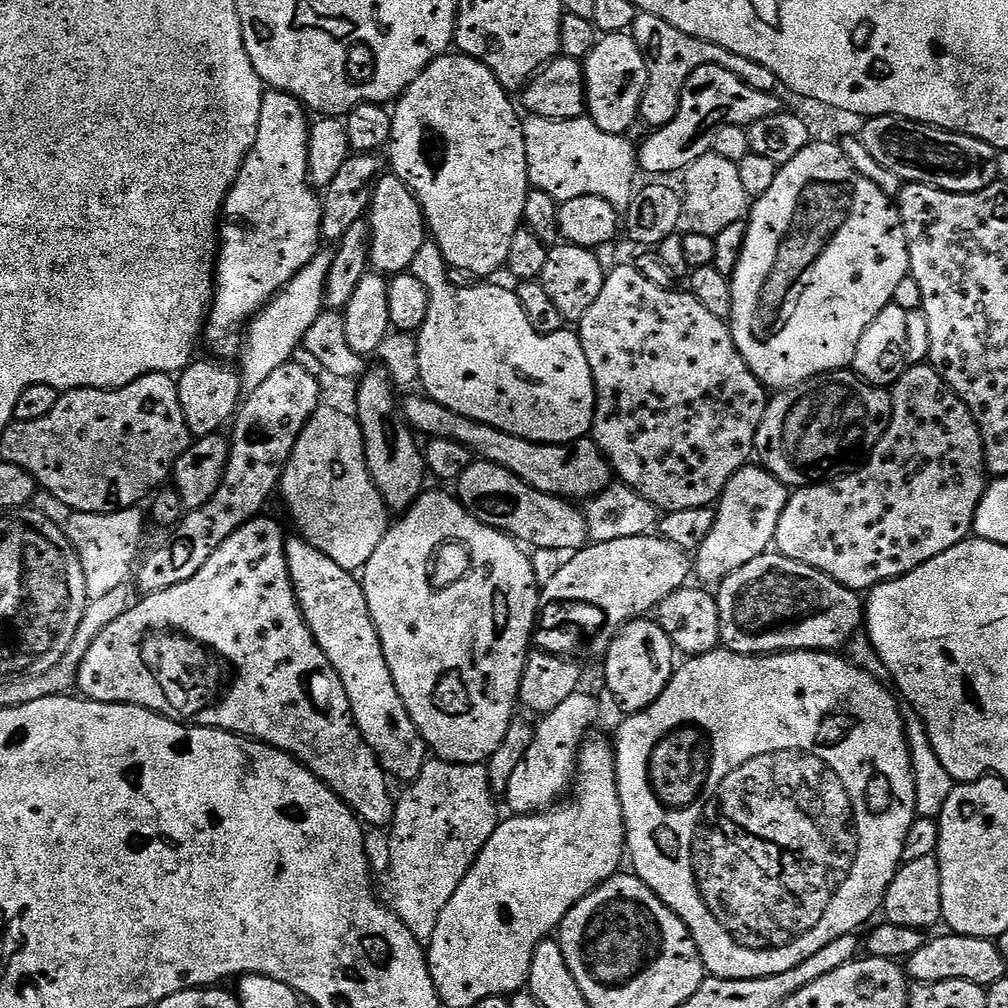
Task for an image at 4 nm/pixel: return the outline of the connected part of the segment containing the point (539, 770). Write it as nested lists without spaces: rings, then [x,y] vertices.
[[[581,690],[570,694],[570,698],[562,702],[562,706],[547,713],[541,719],[544,721],[535,725],[534,742],[530,742],[526,758],[522,758],[521,764],[514,769],[514,775],[510,777],[510,786],[506,793],[509,813],[535,814],[551,809],[557,803],[556,796],[563,797],[573,787],[578,771],[580,745],[595,729],[592,727],[600,716],[599,702],[594,697],[587,696],[586,692]]]

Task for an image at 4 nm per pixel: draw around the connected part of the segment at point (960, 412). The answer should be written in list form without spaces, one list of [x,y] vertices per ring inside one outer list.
[[[922,363],[905,368],[898,382],[892,385],[890,395],[892,397],[892,420],[888,424],[886,434],[882,434],[878,446],[872,455],[867,457],[863,467],[849,471],[835,480],[812,482],[807,485],[809,488],[793,491],[786,502],[786,510],[782,510],[782,518],[778,522],[774,541],[775,551],[781,556],[790,558],[794,562],[802,562],[806,566],[814,566],[814,570],[822,570],[822,574],[834,578],[834,582],[851,588],[857,594],[867,593],[877,584],[885,584],[887,580],[896,580],[900,576],[910,574],[910,570],[930,562],[930,558],[938,558],[938,554],[946,554],[950,546],[958,546],[963,540],[969,539],[976,526],[976,511],[990,483],[990,476],[984,462],[984,439],[974,422],[974,414],[970,414],[966,402],[962,402],[962,398],[958,398],[958,394],[950,390],[947,382],[931,366]]]

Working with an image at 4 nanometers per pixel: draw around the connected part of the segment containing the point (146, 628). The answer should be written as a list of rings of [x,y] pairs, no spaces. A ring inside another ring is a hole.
[[[261,514],[250,523],[244,524],[234,534],[230,534],[230,538],[226,538],[226,542],[222,542],[222,546],[218,546],[218,550],[210,554],[210,562],[206,562],[206,566],[202,566],[202,570],[194,574],[194,578],[178,586],[170,586],[170,590],[147,593],[140,598],[144,600],[137,599],[127,612],[123,612],[117,620],[107,624],[86,652],[86,658],[82,658],[76,675],[76,688],[89,700],[97,700],[103,704],[133,704],[156,712],[159,716],[179,720],[182,724],[235,732],[238,736],[247,736],[249,740],[259,740],[262,744],[289,752],[297,762],[309,768],[319,780],[323,780],[338,799],[345,800],[369,829],[387,829],[395,818],[397,803],[394,794],[392,796],[391,790],[388,789],[390,777],[370,750],[370,746],[360,736],[350,710],[350,698],[346,698],[346,686],[342,686],[342,678],[338,678],[334,666],[330,666],[330,658],[326,658],[326,654],[322,654],[322,650],[316,645],[314,634],[298,606],[284,545],[286,533],[280,529],[276,521],[267,520],[266,517],[267,515]]]

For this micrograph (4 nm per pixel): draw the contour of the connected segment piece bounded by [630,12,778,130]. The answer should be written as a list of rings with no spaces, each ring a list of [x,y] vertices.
[[[640,12],[632,27],[630,35],[635,38],[636,45],[642,50],[642,54],[648,63],[648,85],[642,98],[640,107],[640,120],[649,124],[649,129],[655,130],[666,126],[676,117],[680,110],[680,95],[683,93],[686,82],[694,70],[709,64],[710,66],[722,66],[722,70],[730,70],[730,74],[737,76],[743,84],[754,86],[754,90],[775,93],[778,88],[776,75],[766,66],[758,66],[750,58],[742,58],[722,46],[712,44],[708,40],[699,40],[696,36],[686,34],[662,17],[649,12]]]

